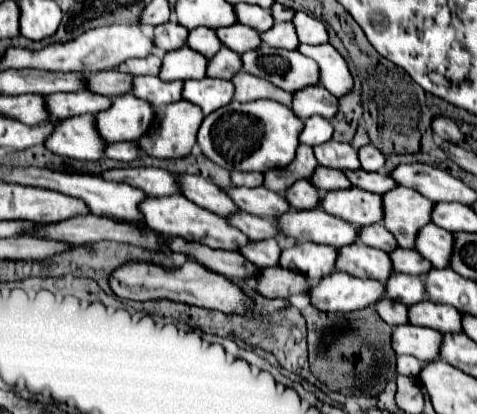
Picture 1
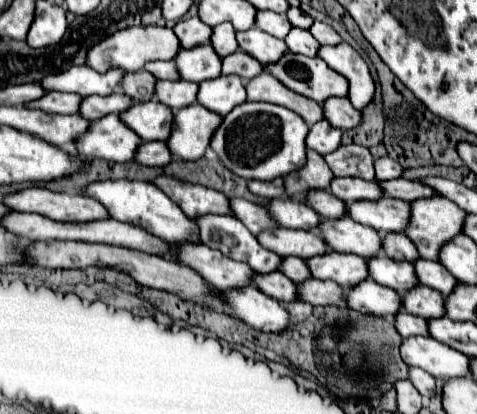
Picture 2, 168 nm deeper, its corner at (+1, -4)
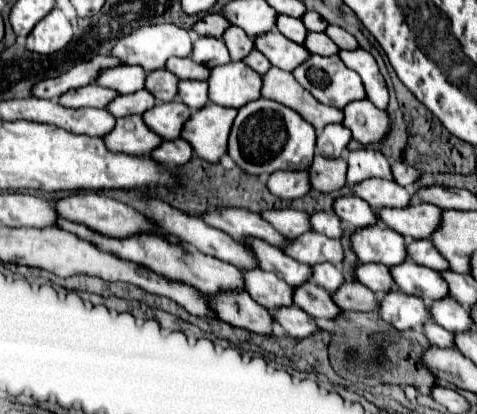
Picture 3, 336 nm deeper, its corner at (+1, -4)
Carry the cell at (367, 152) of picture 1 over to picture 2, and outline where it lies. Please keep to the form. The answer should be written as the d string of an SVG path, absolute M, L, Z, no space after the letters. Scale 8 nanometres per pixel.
M378 158L374 162L374 168L376 168L376 180L394 180L400 178L404 172L404 168L392 158Z

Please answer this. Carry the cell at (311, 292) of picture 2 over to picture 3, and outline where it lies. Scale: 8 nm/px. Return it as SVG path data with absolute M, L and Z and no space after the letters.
M344 280L342 286L332 294L334 304L340 310L358 310L358 312L372 312L378 310L378 298L374 292L370 292L366 286L358 282Z

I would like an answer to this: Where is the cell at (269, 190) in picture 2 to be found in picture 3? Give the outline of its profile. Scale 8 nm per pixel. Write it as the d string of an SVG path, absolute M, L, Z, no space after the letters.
M306 170L304 172L274 172L270 174L266 186L274 196L284 200L294 200L298 196L304 196L310 190Z

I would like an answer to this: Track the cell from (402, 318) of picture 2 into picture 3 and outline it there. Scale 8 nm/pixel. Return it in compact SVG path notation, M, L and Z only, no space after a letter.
M426 322L424 326L422 326L422 334L428 338L428 342L430 344L434 344L434 346L452 346L454 348L454 344L452 344L452 334L450 332L446 332L442 326L438 326L438 324L434 324L434 322Z

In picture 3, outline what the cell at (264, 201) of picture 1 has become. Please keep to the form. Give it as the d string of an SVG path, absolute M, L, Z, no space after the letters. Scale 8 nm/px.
M314 212L310 214L310 226L314 232L326 234L328 238L340 238L340 220L334 212Z

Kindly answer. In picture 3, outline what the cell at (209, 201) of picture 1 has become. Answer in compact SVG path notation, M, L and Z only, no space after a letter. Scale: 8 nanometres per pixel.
M282 208L282 210L266 210L260 214L268 224L274 224L282 236L288 238L298 238L300 234L310 230L308 224L308 214L298 212L294 208Z

